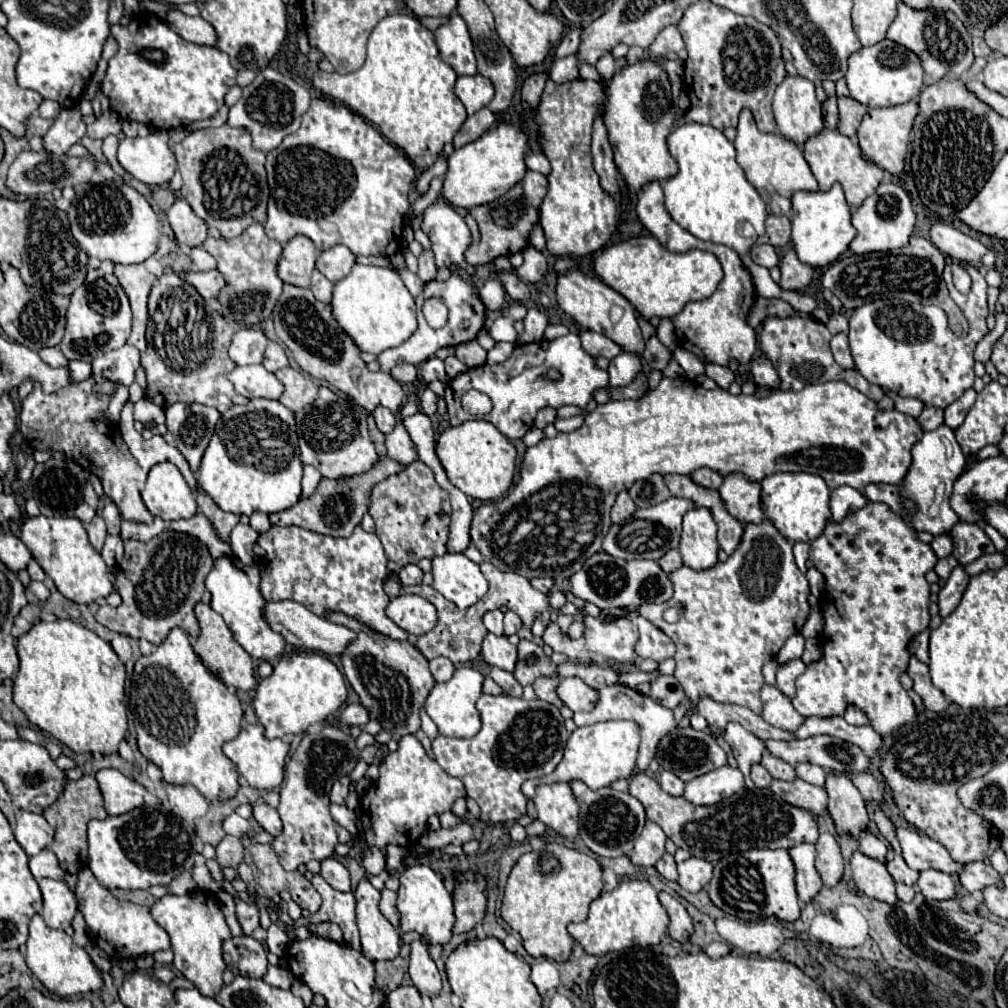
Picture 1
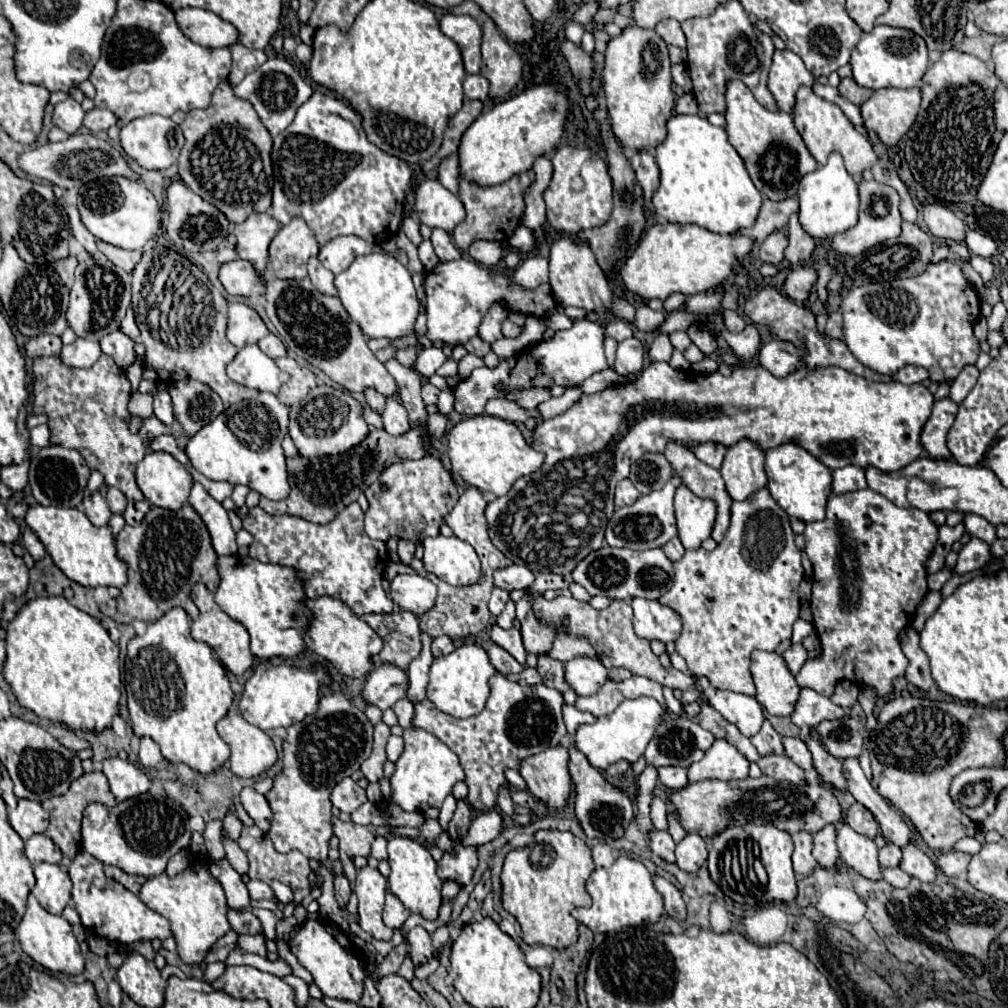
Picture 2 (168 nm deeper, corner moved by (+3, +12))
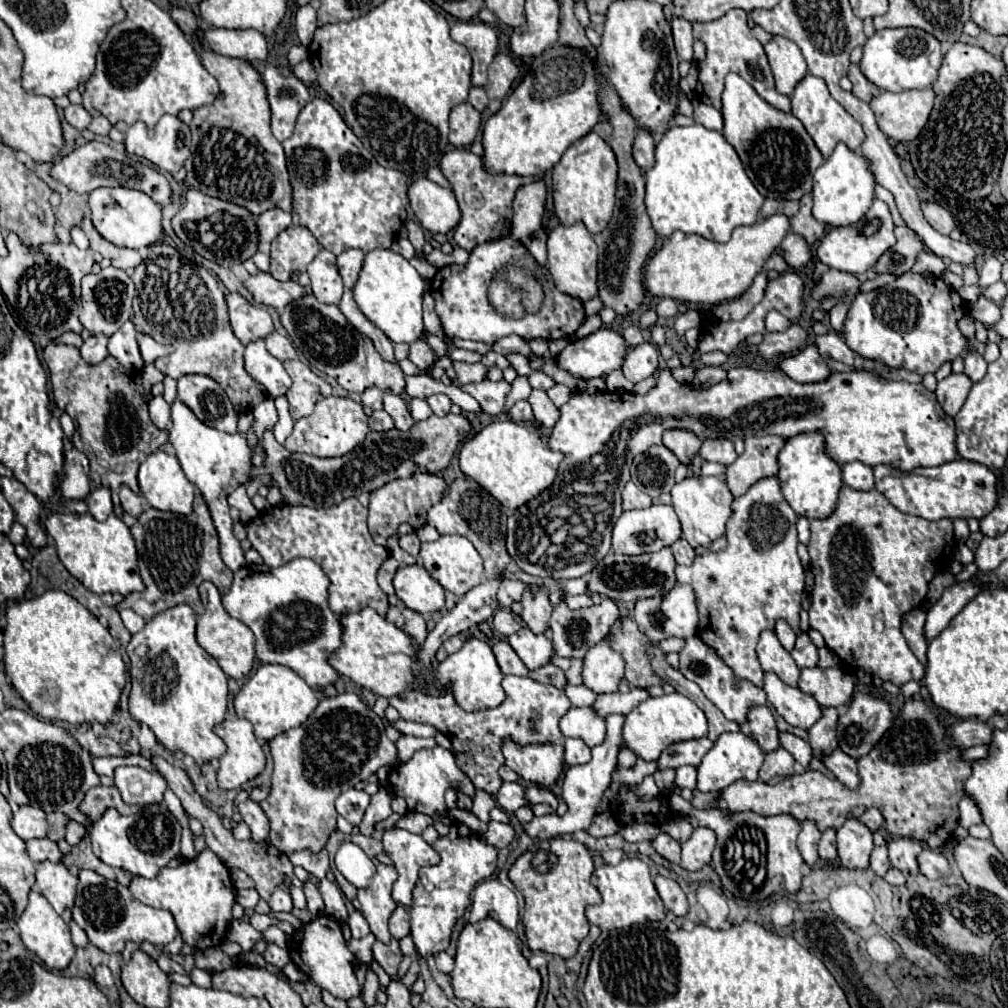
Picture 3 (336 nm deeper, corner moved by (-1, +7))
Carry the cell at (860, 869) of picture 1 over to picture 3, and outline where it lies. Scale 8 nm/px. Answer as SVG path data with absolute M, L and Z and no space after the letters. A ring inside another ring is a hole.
M849 818L841 828L837 828L837 850L845 868L869 868L873 832L857 818Z

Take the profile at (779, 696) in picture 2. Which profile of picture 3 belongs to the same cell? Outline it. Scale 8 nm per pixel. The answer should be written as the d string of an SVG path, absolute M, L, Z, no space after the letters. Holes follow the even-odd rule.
M773 630L761 632L761 640L757 644L757 656L765 672L775 672L785 684L797 686L799 668L793 662L791 654L781 646Z

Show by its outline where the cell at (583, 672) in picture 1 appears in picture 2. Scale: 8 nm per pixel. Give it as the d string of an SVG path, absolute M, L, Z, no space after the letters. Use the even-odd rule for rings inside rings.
M559 633L555 637L555 641L553 641L553 647L549 651L549 657L557 659L561 663L567 663L573 657L597 657L597 653L589 645L587 639L573 639L573 637L567 637L567 635Z

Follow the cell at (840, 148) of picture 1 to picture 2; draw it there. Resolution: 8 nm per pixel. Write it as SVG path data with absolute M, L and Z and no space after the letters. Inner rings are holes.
M801 87L797 91L797 105L795 105L795 111L793 111L793 121L795 121L799 135L803 137L805 145L807 145L809 153L815 157L815 161L819 165L825 165L827 157L833 151L841 153L841 157L845 159L845 169L847 169L849 175L861 175L865 169L871 169L877 163L877 155L875 155L871 143L859 131L855 131L855 127L843 115L843 111L837 105L827 103L825 99L817 97L807 87Z

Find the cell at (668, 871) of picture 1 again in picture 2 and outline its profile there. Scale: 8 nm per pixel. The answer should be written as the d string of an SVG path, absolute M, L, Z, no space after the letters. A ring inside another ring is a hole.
M653 831L653 833L649 833L649 839L651 839L649 847L655 855L665 859L667 863L675 863L675 853L673 853L675 843L667 831Z

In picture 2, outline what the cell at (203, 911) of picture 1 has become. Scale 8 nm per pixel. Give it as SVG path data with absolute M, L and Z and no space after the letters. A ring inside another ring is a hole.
M197 859L189 869L173 879L169 879L165 873L159 877L149 877L139 891L139 899L143 899L149 909L169 919L173 937L177 941L177 953L187 965L201 965L217 939L231 931L223 887L215 877L209 875L203 859Z

